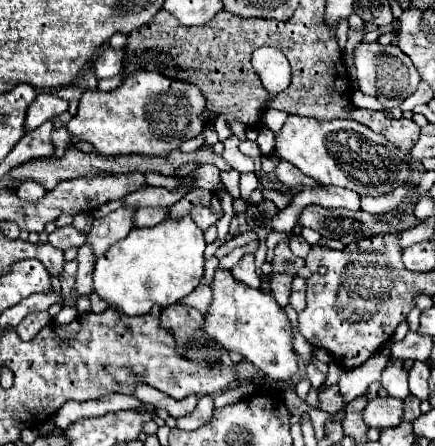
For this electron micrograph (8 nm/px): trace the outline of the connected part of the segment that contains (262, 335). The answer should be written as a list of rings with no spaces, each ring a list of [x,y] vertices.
[[[216,270],[212,290],[214,300],[204,316],[204,332],[228,352],[242,354],[244,360],[252,362],[274,382],[290,382],[296,378],[300,358],[294,350],[294,328],[288,320],[288,314],[272,298],[272,294],[262,294],[260,290],[240,284],[228,270]]]

